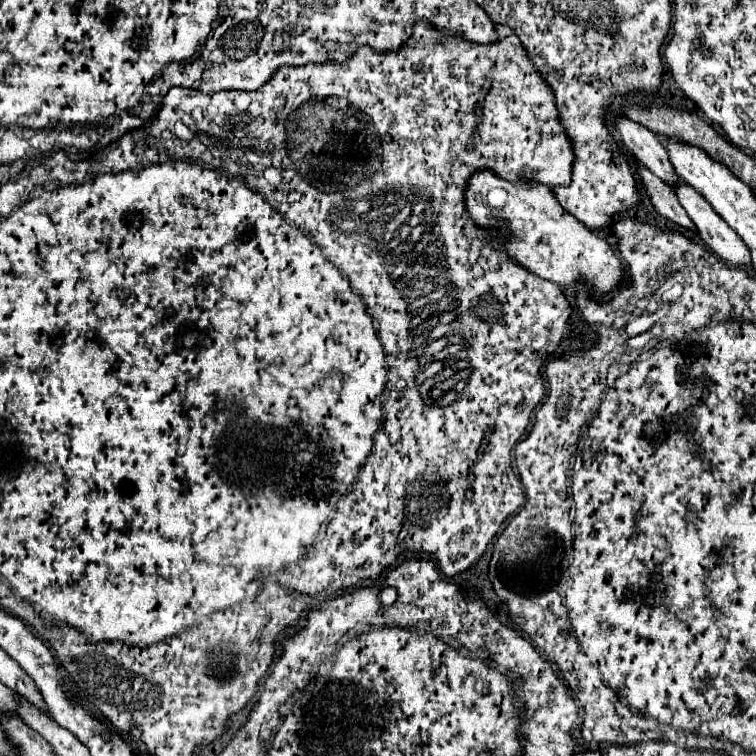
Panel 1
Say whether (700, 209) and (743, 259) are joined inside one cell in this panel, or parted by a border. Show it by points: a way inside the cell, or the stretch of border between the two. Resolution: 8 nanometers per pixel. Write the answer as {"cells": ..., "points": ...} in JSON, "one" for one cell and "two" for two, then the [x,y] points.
{"cells":"one","points":[[730,241]]}

